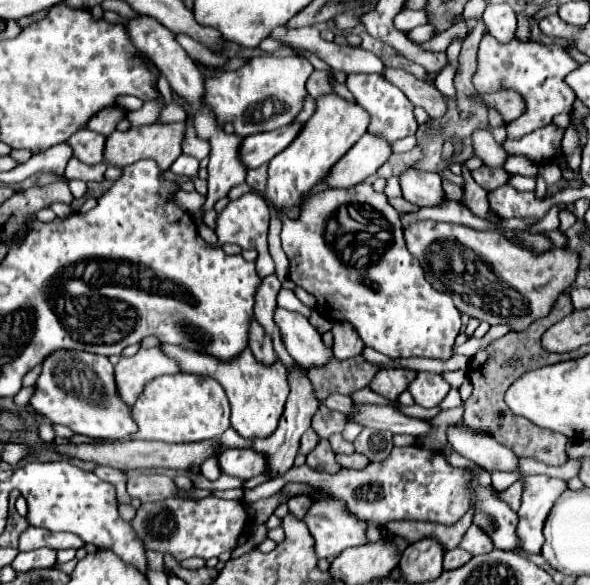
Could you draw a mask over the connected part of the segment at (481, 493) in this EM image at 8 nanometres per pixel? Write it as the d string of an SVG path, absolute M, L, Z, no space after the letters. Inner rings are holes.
M472 470L470 488L474 490L472 504L476 506L474 524L480 528L486 528L488 536L492 538L494 546L500 550L516 550L520 540L516 538L516 526L518 526L518 514L508 508L508 504L502 504L494 496L492 488L476 488L474 486L476 472Z

